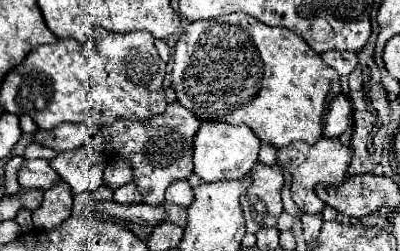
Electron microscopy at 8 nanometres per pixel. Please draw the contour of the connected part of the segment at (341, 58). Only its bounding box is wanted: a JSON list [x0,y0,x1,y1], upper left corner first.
[322,51,358,75]

